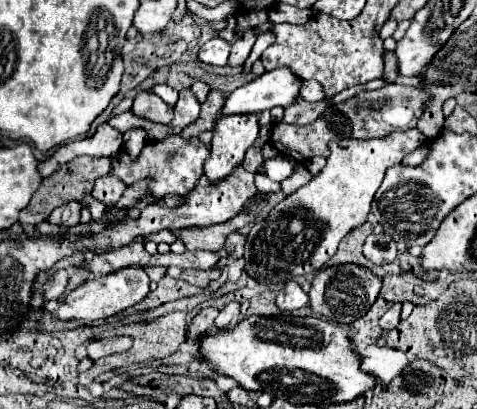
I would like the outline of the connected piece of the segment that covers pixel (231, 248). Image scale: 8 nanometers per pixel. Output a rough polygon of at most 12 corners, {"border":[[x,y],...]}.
{"border":[[230,233],[218,267],[226,267],[244,253],[246,235]]}

